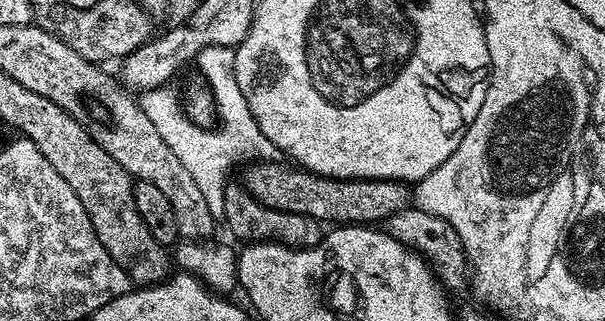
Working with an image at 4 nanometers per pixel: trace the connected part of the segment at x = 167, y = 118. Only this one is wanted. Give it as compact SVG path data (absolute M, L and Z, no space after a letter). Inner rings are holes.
M232 46L205 47L205 51L198 58L197 66L203 72L203 77L208 81L210 93L215 96L215 108L218 120L223 121L220 127L204 127L192 121L185 112L184 102L181 97L171 90L171 87L146 90L138 98L139 105L149 115L153 127L157 127L157 135L169 143L169 151L181 159L185 171L193 175L193 183L201 187L201 195L205 195L205 203L209 203L209 215L213 215L216 223L225 222L225 191L229 184L227 172L231 164L238 157L251 157L247 159L267 158L276 156L275 144L263 140L257 123L251 118L245 95L235 78L235 49Z

